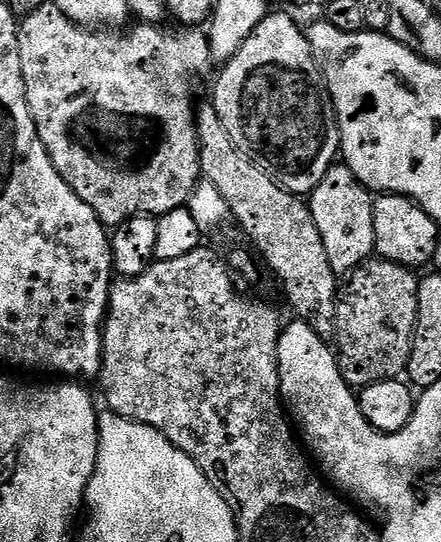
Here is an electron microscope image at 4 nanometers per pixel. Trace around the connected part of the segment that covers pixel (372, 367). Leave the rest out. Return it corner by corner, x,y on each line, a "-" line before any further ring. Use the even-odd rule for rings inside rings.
379,257
369,259
343,280
337,297
334,354
336,362
340,364
342,377
349,387
363,389
378,381
403,376
407,372
412,338
416,336
419,288
420,279
413,268
403,267

